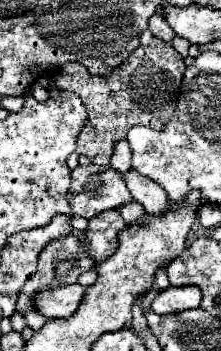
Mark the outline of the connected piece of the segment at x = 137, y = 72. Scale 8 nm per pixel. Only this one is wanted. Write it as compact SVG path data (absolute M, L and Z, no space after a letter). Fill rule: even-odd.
M152 39L148 47L138 47L132 55L112 73L104 77L92 77L80 63L68 63L58 71L56 85L62 91L76 93L88 111L88 121L84 131L78 135L76 153L86 155L96 165L110 165L112 147L118 139L126 139L126 133L134 125L144 125L150 129L162 129L176 111L180 85L186 65L180 53L160 39Z

